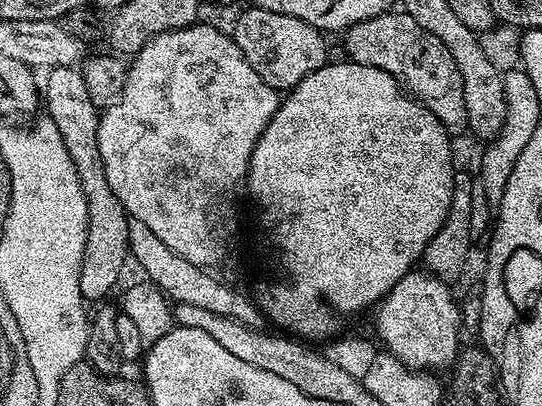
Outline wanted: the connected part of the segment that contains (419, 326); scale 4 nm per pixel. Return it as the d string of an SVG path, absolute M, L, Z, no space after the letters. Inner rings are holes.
M412 270L389 290L389 294L379 301L375 312L375 332L379 335L378 343L388 353L396 356L407 368L416 370L436 370L435 368L450 369L454 365L455 357L459 355L461 341L459 341L459 304L451 293L452 285L431 275L426 270Z

